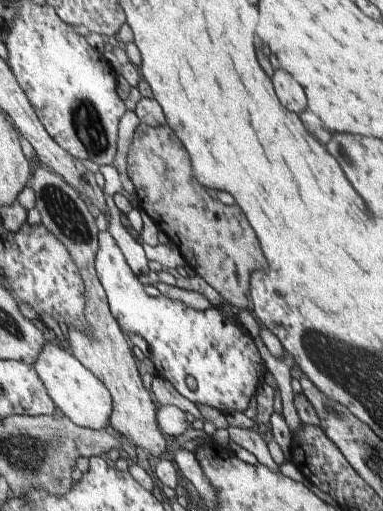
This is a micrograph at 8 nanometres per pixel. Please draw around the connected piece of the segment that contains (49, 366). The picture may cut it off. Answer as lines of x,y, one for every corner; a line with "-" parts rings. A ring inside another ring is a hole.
48,341
32,367
40,375
49,395
56,402
56,407
59,407
72,423
93,430
110,430
110,417
113,411
111,393
90,369
80,363
76,356

